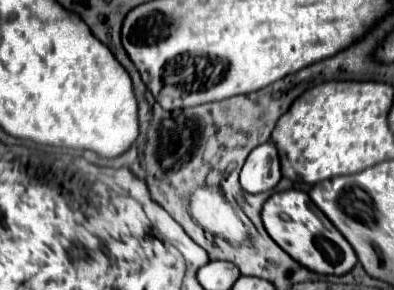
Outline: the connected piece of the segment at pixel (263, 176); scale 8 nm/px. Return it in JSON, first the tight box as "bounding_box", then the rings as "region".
{"bounding_box":[240,142,282,194],"region":[[[266,142],[254,148],[246,158],[240,172],[240,186],[248,194],[260,194],[272,190],[280,178],[282,174],[280,174],[278,152],[272,142]]]}

